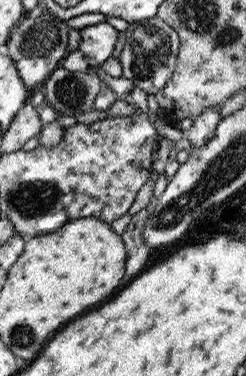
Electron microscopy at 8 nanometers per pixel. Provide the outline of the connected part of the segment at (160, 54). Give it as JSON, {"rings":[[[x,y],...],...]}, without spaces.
{"rings":[[[157,16],[140,22],[128,23],[126,42],[118,60],[122,66],[122,77],[132,80],[147,94],[156,94],[174,76],[180,39],[176,30]]]}

